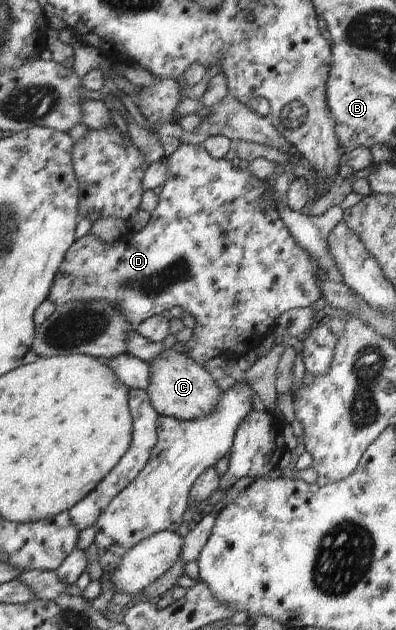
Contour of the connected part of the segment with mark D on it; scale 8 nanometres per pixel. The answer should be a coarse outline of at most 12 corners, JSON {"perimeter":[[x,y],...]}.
{"perimeter":[[182,144],[149,223],[67,251],[48,299],[181,307],[199,365],[322,298],[248,169]]}

